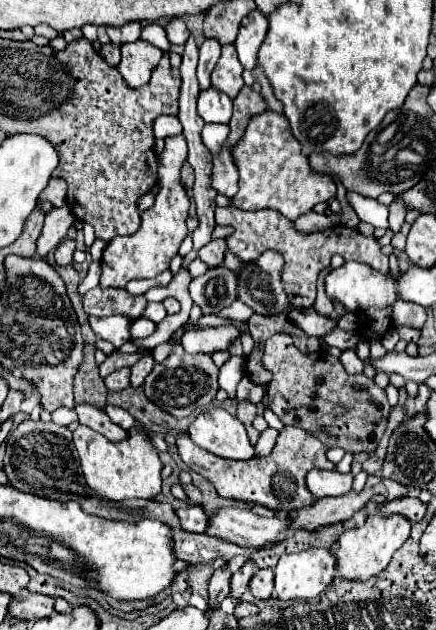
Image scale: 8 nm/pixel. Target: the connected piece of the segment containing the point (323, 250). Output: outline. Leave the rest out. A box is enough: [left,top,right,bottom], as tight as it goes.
[215,205,389,307]

